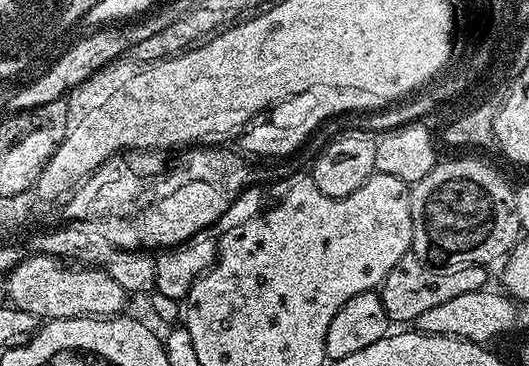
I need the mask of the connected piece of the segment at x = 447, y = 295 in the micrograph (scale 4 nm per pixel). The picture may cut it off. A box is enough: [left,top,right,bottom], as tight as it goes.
[378,252,489,324]

